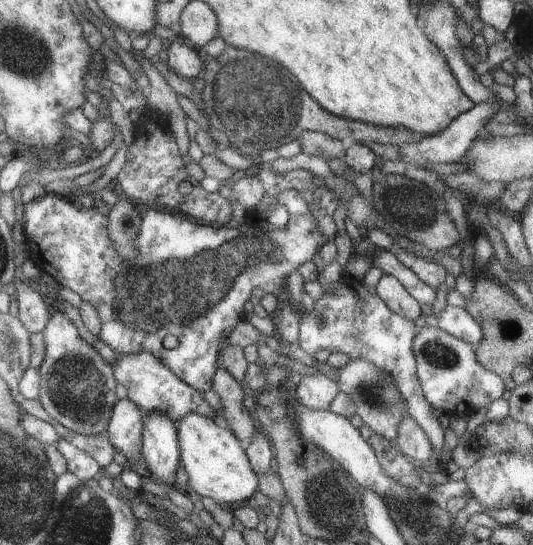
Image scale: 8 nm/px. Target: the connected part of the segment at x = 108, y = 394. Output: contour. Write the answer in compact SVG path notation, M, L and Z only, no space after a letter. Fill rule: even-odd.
M60 311L51 314L45 329L41 332L45 342L39 374L39 397L42 408L65 429L84 435L106 434L106 427L112 414L116 379L111 366L86 343L76 331L72 322Z

